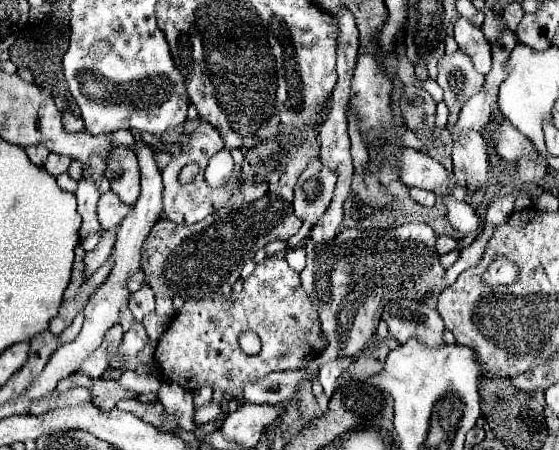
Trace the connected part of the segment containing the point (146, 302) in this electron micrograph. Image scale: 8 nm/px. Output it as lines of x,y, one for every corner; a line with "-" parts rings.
142,285
138,293
132,293
128,299
128,307
134,313
136,321
142,321
142,317
154,313
154,293
150,285

